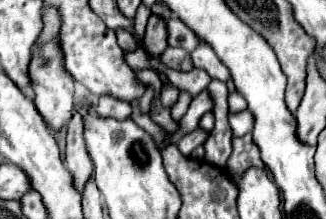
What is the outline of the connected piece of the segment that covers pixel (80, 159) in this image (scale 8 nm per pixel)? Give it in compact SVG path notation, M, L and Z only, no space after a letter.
M80 101L74 105L74 117L68 125L68 137L66 137L66 141L68 141L68 145L66 145L66 167L72 173L72 185L78 191L84 191L84 185L92 177L92 161L88 159L84 139L82 139L82 119L76 113L84 105L90 105L90 103Z

